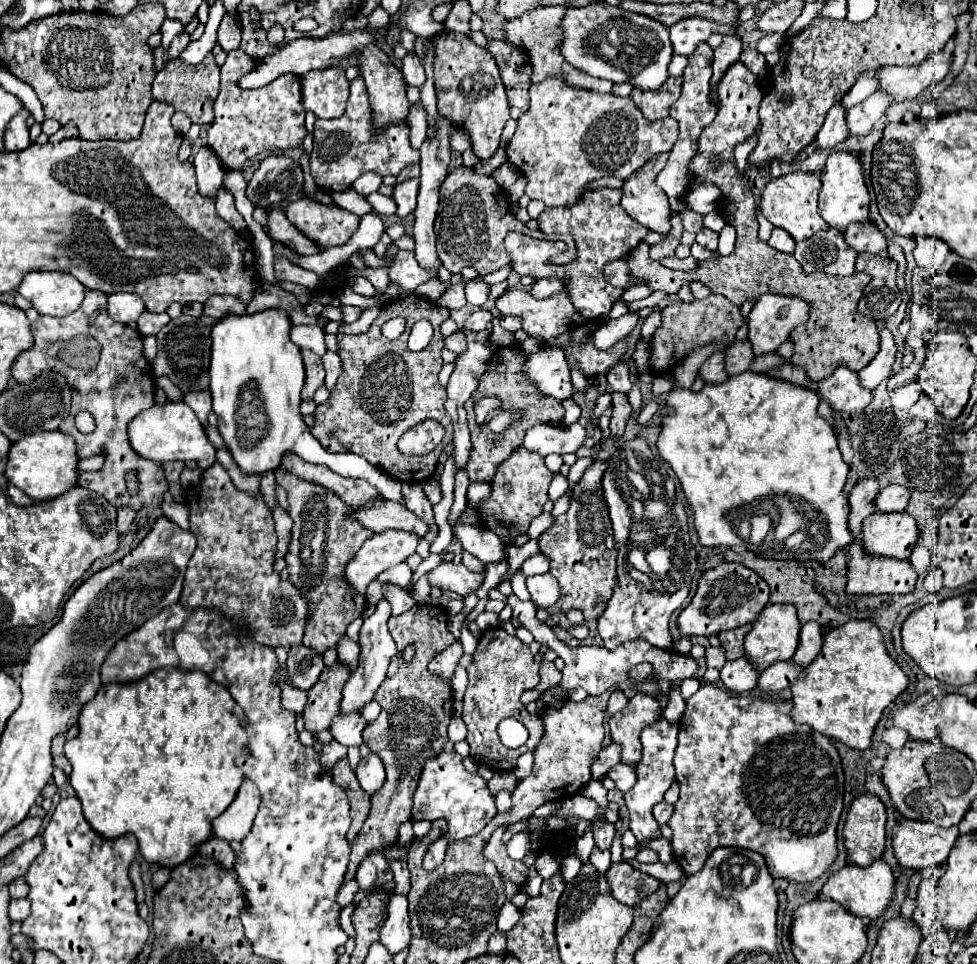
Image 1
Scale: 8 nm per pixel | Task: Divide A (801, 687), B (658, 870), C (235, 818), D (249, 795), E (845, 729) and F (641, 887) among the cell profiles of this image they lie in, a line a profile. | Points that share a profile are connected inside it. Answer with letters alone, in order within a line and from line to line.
A E
B
C D
F

